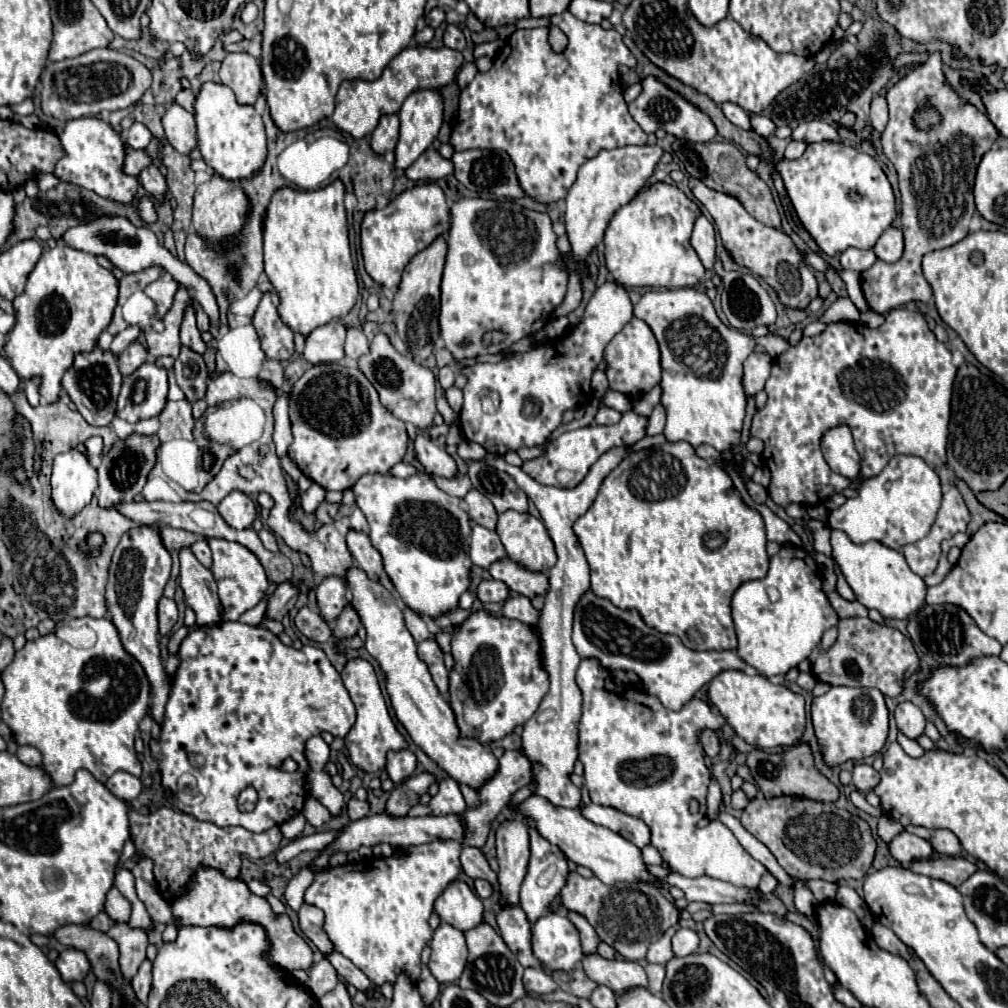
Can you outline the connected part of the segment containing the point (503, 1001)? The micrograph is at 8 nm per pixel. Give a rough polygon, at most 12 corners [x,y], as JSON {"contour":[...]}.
{"contour":[[479,923],[465,933],[459,987],[509,1007],[527,997],[523,967],[501,935]]}

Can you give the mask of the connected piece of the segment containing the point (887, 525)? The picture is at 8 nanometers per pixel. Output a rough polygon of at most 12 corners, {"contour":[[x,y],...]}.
{"contour":[[895,455],[831,511],[853,543],[901,551],[941,503],[935,469]]}

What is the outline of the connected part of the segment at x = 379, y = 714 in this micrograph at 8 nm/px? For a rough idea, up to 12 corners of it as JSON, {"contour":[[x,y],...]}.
{"contour":[[349,661],[343,685],[357,707],[345,735],[365,773],[405,749],[369,661]]}

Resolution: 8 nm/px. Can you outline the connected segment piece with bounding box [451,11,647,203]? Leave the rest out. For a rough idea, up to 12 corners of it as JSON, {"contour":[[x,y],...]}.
{"contour":[[517,29],[461,91],[455,151],[501,149],[539,203],[645,145],[615,29]]}

